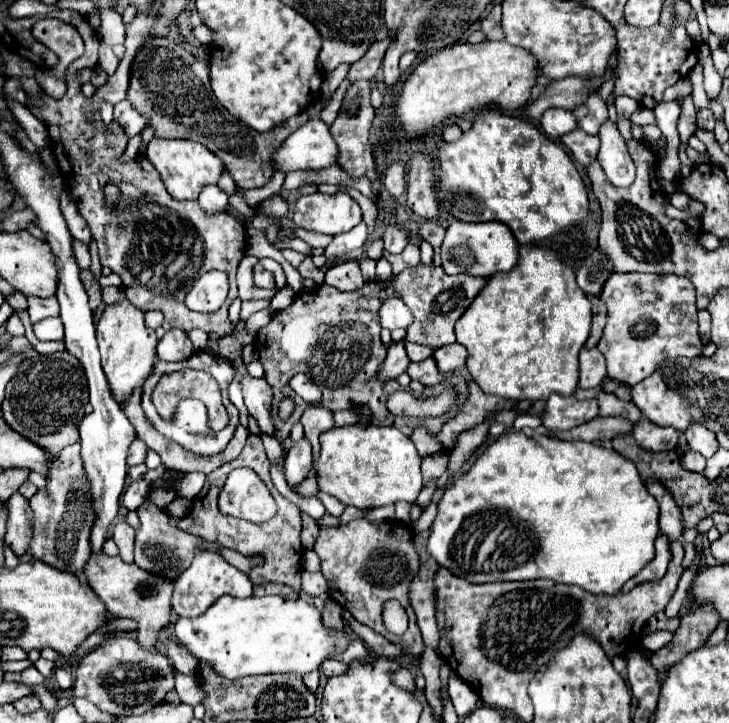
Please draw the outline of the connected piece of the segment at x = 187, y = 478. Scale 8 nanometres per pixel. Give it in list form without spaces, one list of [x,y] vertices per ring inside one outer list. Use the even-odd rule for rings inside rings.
[[[188,473],[188,475],[184,475],[184,479],[180,483],[180,489],[178,489],[178,495],[186,497],[186,499],[194,499],[196,493],[202,491],[204,481],[206,481],[204,473]]]

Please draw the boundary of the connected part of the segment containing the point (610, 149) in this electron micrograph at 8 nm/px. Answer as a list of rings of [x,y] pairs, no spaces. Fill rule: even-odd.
[[[606,121],[598,133],[602,145],[598,153],[598,163],[602,165],[608,181],[616,187],[630,187],[634,183],[636,171],[628,155],[626,143],[612,121]]]

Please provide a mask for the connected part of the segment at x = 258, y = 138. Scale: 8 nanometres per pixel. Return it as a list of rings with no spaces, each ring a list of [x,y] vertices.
[[[156,37],[136,55],[128,99],[140,113],[150,117],[150,127],[154,127],[158,137],[198,141],[220,157],[238,187],[262,187],[272,177],[270,155],[294,129],[306,121],[306,117],[298,115],[272,131],[258,133],[230,115],[222,105],[216,105],[218,99],[210,89],[208,71],[208,63],[194,59],[194,55],[190,55],[178,39]]]

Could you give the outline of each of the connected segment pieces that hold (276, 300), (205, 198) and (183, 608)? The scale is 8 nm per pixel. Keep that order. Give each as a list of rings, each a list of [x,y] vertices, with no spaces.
[[[286,283],[286,287],[280,289],[280,291],[276,291],[276,295],[272,297],[272,303],[270,303],[272,311],[280,311],[280,309],[288,307],[288,305],[294,301],[296,295],[298,295],[298,293],[296,293],[296,291]]]
[[[206,185],[198,197],[198,203],[208,213],[220,213],[226,207],[226,193],[218,185]]]
[[[198,547],[192,565],[174,583],[172,609],[178,617],[198,617],[198,615],[206,613],[206,607],[210,607],[214,601],[218,601],[218,597],[222,597],[222,595],[250,597],[252,589],[254,589],[254,585],[252,585],[252,581],[248,579],[246,573],[228,565],[218,553],[212,553],[204,547]]]

